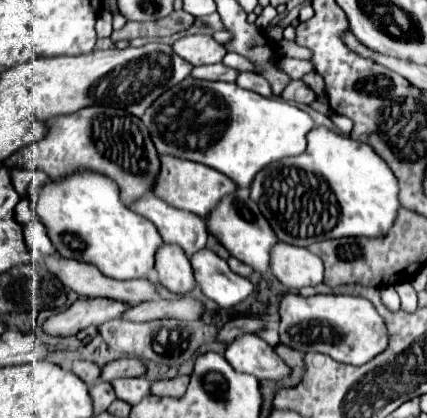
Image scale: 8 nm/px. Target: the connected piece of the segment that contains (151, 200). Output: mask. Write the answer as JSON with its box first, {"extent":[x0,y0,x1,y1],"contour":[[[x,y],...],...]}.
{"extent":[128,196,206,256],"contour":[[[144,196],[144,200],[136,200],[136,204],[128,206],[136,214],[148,218],[160,232],[166,244],[178,244],[186,256],[202,250],[206,246],[206,224],[204,218],[172,208],[164,204],[158,196]]]}

